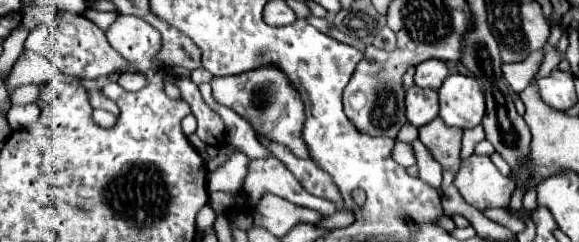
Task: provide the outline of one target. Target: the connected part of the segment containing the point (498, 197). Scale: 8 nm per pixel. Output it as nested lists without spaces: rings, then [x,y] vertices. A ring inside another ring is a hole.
[[[476,153],[462,161],[454,185],[462,197],[480,211],[488,207],[506,207],[516,187],[512,179],[500,175],[490,157]]]

